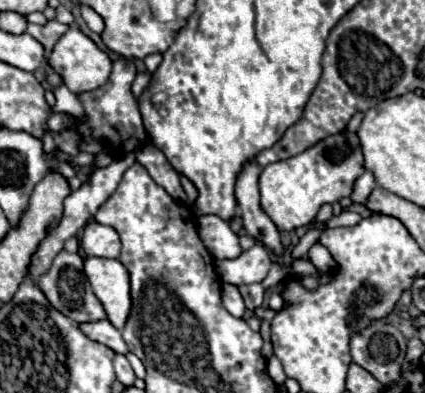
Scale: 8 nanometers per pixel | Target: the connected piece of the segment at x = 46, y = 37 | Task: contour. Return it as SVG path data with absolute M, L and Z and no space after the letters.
M49 20L45 26L37 26L37 24L29 24L27 32L37 38L47 52L53 52L53 44L57 44L57 40L69 30L69 26L57 22L57 20Z

